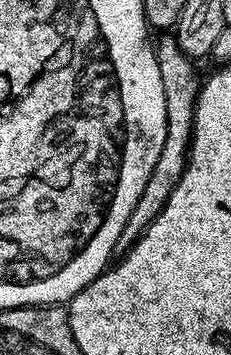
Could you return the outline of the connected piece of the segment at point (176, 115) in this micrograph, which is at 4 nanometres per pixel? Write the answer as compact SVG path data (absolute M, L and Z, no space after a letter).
M175 36L161 37L164 38L160 42L157 40L154 48L158 59L158 71L162 75L162 95L166 99L166 139L162 143L162 155L158 155L158 163L154 163L154 171L150 171L150 179L146 179L146 187L142 187L142 195L138 195L138 203L134 203L134 211L130 211L130 219L126 219L126 227L122 227L122 235L118 235L116 249L120 251L131 249L132 244L147 231L148 224L164 210L174 187L182 179L184 169L188 166L188 155L192 147L192 134L196 123L196 100L200 97L202 77L196 74L196 69L192 66L195 65L193 58L185 55Z

